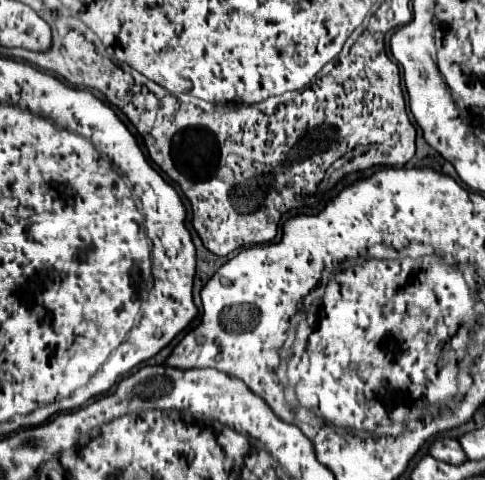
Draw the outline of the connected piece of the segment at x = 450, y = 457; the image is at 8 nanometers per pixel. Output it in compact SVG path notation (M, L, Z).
M437 438L429 446L429 454L449 464L463 464L463 460L467 460L467 456L463 456L463 450L459 448L459 442L453 438Z

